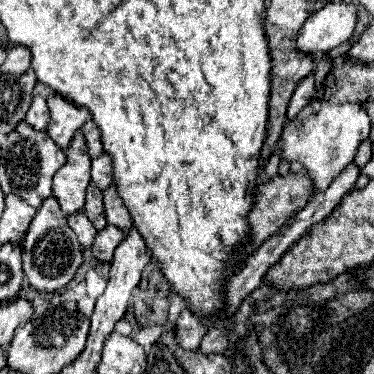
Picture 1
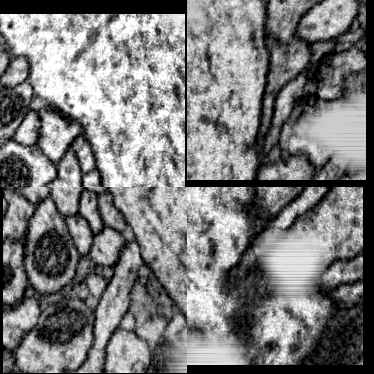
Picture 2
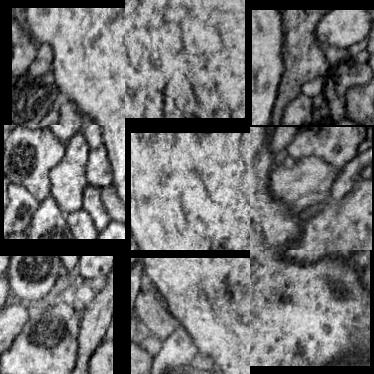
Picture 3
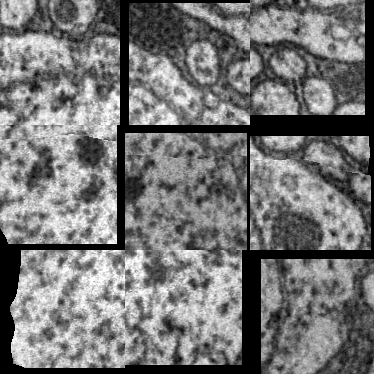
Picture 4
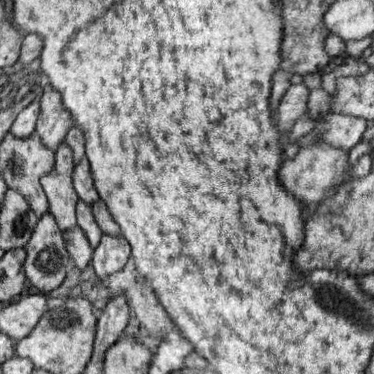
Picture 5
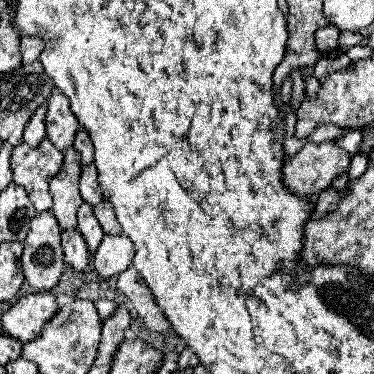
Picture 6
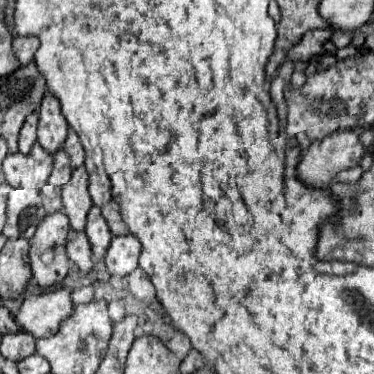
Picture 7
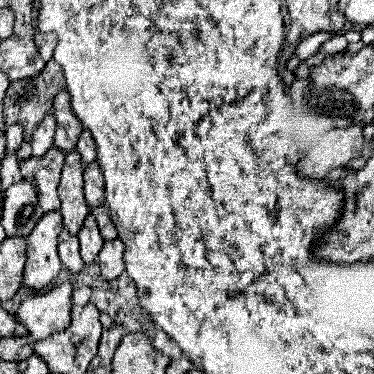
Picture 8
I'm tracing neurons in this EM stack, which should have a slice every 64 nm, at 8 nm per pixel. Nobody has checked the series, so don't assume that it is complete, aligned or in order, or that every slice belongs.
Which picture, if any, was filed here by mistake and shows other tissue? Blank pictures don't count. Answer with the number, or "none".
4

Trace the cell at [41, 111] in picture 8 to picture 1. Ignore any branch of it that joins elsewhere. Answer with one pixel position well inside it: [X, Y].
[1, 105]

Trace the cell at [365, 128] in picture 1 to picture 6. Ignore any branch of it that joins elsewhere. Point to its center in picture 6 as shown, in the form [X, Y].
[351, 142]

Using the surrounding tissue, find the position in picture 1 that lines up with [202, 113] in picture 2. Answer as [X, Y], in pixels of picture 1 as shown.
[208, 118]

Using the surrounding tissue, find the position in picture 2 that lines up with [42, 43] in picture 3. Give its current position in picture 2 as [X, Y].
[20, 52]

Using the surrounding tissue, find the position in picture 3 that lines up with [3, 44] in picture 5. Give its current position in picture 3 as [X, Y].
[20, 52]

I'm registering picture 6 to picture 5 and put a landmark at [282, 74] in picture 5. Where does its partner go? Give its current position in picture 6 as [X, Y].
[284, 72]

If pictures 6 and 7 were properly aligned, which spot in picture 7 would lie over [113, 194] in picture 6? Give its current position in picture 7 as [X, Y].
[122, 192]

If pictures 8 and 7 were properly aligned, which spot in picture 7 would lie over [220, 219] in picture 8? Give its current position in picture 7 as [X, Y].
[227, 218]

